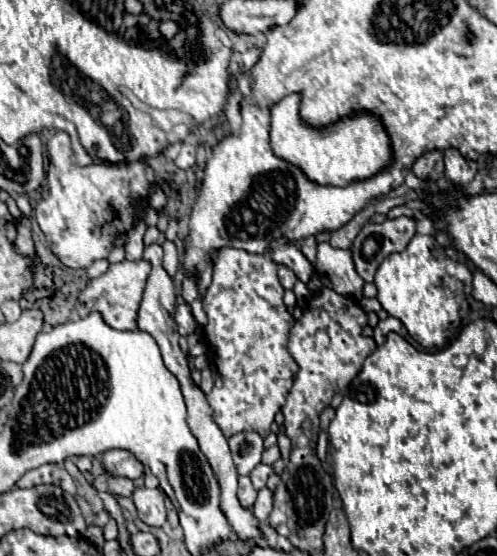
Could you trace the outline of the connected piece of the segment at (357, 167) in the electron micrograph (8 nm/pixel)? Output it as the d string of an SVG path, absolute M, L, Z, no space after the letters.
M289 95L281 99L271 111L271 147L281 159L301 167L309 179L321 185L347 185L351 181L367 179L391 161L389 137L377 117L369 113L341 119L341 123L317 131L299 119L299 97Z

